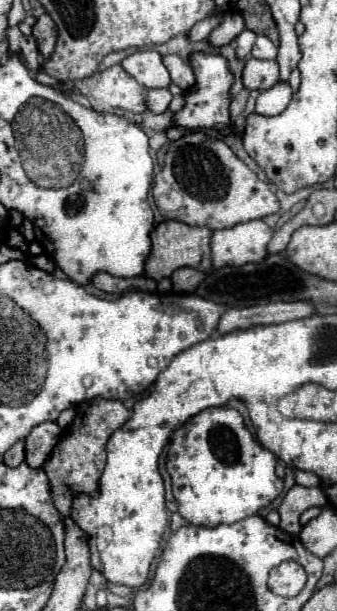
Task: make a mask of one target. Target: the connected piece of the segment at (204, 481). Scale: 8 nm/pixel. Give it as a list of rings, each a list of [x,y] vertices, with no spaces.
[[[207,408],[197,416],[189,418],[183,426],[175,428],[169,440],[167,472],[173,484],[173,496],[179,504],[179,514],[195,526],[217,526],[233,524],[247,516],[257,514],[263,506],[275,500],[275,492],[283,492],[283,480],[275,474],[277,458],[259,446],[251,432],[245,428],[243,418],[237,410],[231,408]]]

